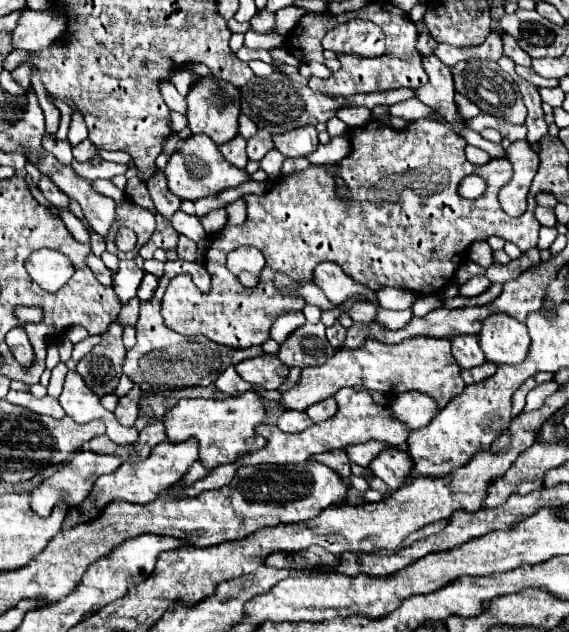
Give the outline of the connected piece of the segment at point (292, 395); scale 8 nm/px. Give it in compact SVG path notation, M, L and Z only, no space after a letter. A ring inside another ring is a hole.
M411 337L397 345L367 339L359 349L337 349L337 353L323 365L305 367L301 371L301 381L293 389L283 393L281 405L305 411L309 405L333 397L341 387L363 387L387 395L417 389L435 397L441 405L447 405L447 401L451 401L465 389L459 373L461 367L451 355L451 339L447 337Z

